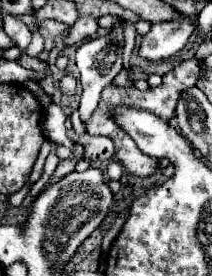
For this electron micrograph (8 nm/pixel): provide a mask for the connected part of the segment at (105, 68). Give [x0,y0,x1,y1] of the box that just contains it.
[76,26,124,126]

